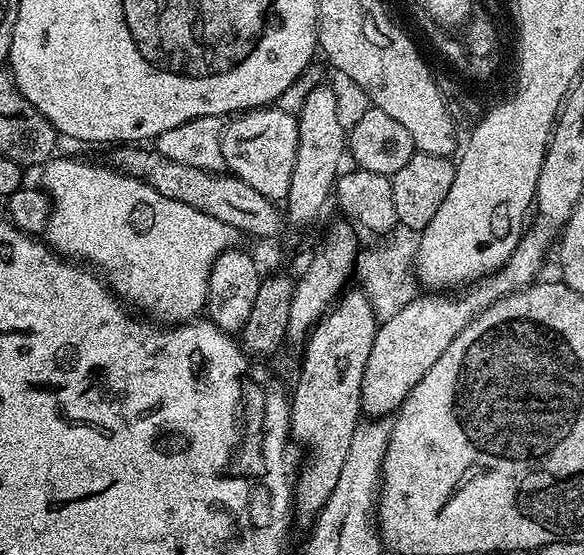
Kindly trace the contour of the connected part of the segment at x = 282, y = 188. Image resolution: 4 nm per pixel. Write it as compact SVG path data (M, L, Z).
M277 106L248 110L226 121L219 138L226 171L248 183L258 194L274 202L286 201L293 182L293 162L297 162L299 118Z

